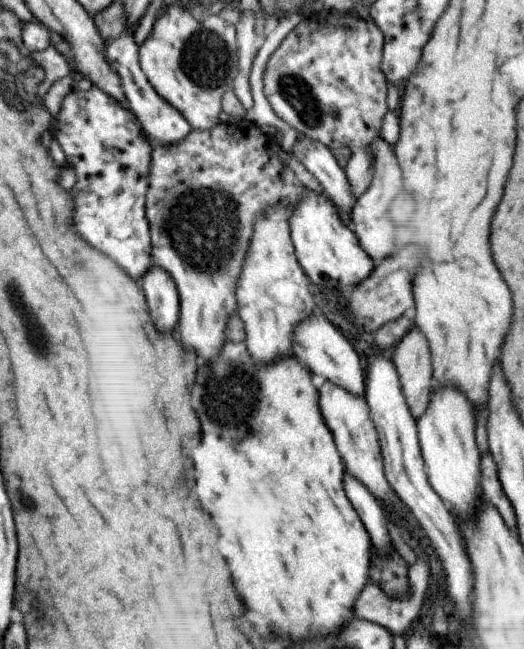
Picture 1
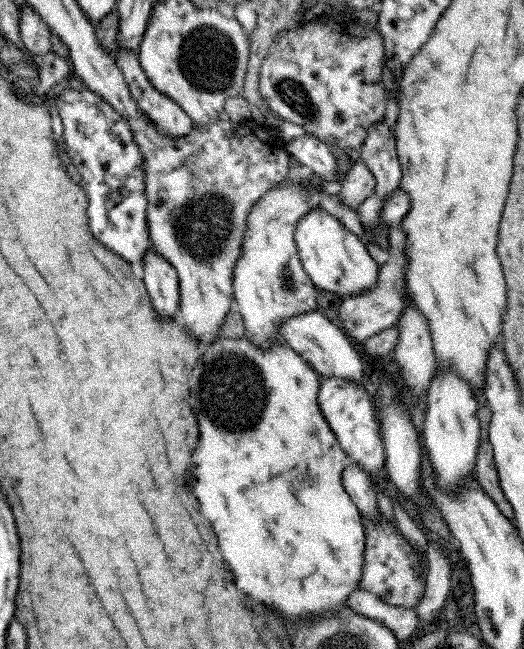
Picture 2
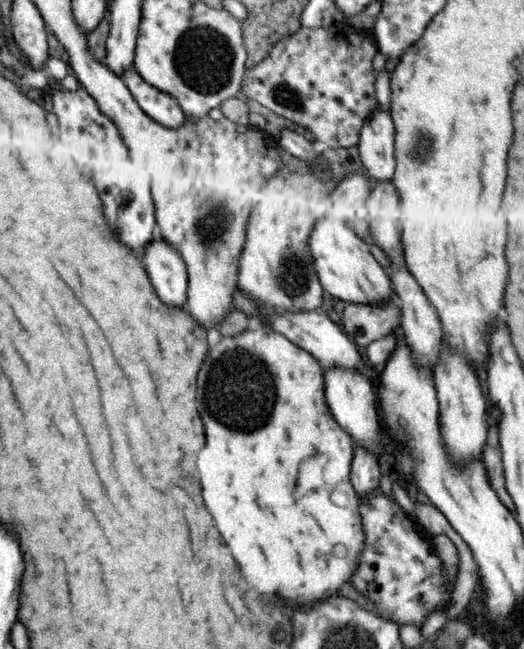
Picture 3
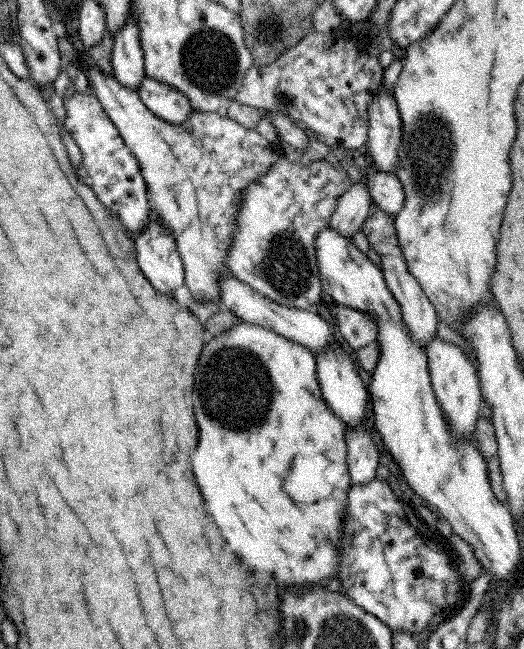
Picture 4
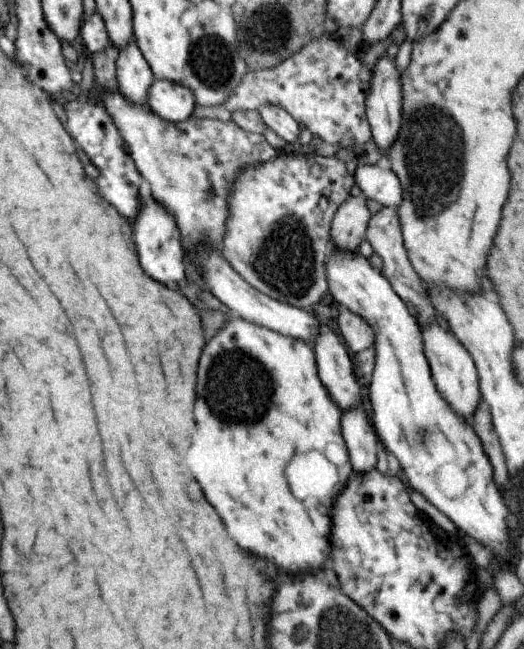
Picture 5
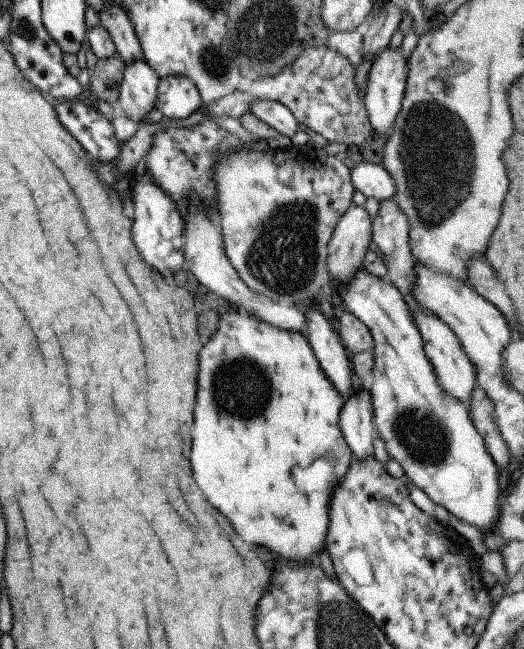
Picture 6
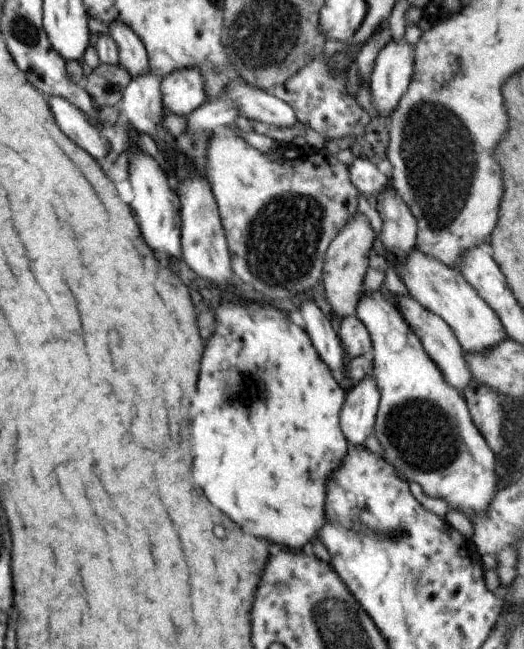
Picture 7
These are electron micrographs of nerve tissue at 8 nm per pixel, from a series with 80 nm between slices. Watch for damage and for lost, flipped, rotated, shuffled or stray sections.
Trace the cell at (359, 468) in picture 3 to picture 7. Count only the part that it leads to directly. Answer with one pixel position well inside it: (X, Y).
(358, 416)

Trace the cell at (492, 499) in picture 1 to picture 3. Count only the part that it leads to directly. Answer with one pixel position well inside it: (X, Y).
(492, 457)

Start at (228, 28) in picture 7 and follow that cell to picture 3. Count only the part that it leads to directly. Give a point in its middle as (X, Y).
(274, 2)

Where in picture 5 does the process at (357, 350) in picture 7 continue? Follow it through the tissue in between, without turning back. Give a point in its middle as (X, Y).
(358, 336)

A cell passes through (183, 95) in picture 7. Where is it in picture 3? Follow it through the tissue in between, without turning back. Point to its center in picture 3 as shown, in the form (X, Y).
(158, 105)

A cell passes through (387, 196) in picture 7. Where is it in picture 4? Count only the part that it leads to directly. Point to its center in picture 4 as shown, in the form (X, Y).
(420, 316)

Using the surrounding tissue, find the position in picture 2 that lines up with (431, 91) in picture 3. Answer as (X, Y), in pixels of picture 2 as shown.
(437, 92)

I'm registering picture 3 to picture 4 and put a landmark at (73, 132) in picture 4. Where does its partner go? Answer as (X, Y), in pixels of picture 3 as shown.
(67, 134)

